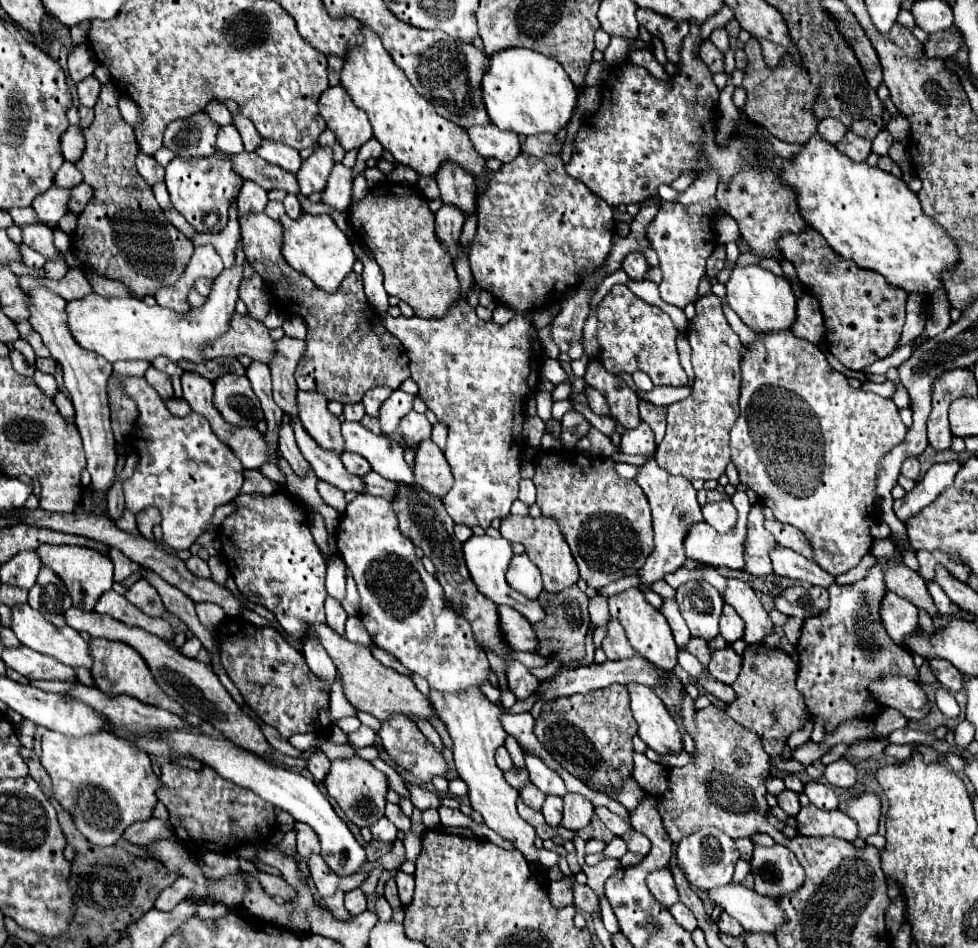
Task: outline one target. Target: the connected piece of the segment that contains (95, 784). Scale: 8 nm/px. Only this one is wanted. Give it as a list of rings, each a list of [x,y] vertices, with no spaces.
[[[46,731],[42,737],[42,767],[52,779],[52,793],[56,801],[74,819],[76,829],[94,845],[114,845],[120,835],[136,821],[148,821],[158,803],[156,789],[160,787],[160,777],[152,771],[152,761],[146,751],[138,749],[130,741],[110,735],[96,733],[92,737],[64,737],[56,731]]]

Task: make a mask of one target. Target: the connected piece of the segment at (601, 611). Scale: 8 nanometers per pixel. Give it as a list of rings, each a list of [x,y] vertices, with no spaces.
[[[596,593],[594,599],[590,599],[590,621],[594,627],[606,625],[610,621],[608,617],[608,597],[602,593]]]

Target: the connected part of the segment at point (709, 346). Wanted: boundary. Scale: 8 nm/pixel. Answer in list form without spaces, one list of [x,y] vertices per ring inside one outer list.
[[[716,295],[700,297],[696,303],[696,315],[688,323],[688,341],[692,347],[694,387],[692,395],[684,401],[667,407],[667,427],[664,439],[656,447],[656,463],[672,475],[692,479],[718,479],[730,463],[728,433],[738,417],[740,395],[740,359],[744,345],[728,325],[722,299]]]

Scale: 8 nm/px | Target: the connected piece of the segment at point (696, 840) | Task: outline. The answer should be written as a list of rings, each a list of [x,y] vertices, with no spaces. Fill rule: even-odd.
[[[704,827],[698,833],[684,837],[678,843],[676,857],[678,857],[678,867],[686,873],[686,879],[690,881],[690,885],[700,891],[710,891],[714,887],[722,887],[722,885],[730,883],[734,865],[740,859],[734,841],[724,831],[712,829],[712,827]]]

